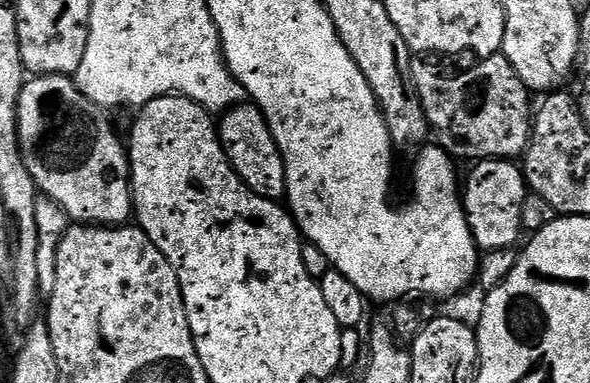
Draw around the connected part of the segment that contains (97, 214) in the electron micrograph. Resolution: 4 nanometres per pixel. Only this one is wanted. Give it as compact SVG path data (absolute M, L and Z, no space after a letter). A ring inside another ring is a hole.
M43 74L34 76L27 81L20 92L20 100L18 101L18 143L20 144L20 152L24 164L28 168L28 172L32 176L34 185L45 197L50 198L56 204L60 204L60 208L64 208L67 219L74 224L89 224L91 226L120 226L129 223L132 218L134 208L134 197L130 194L130 159L128 157L127 147L118 139L118 134L114 131L112 123L106 119L107 111L96 105L92 100L88 100L88 96L84 96L84 92L80 92L80 88L74 83L73 77L64 74Z

